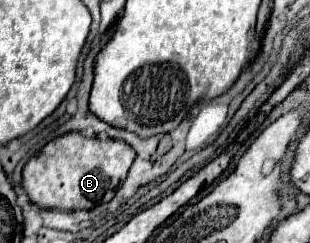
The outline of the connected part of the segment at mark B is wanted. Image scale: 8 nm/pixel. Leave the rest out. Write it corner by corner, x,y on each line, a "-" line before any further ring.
68,132
50,140
36,156
26,162
22,170
22,188
40,208
90,210
114,198
118,186
126,180
134,158
136,152
124,140
100,140
86,138
80,132

